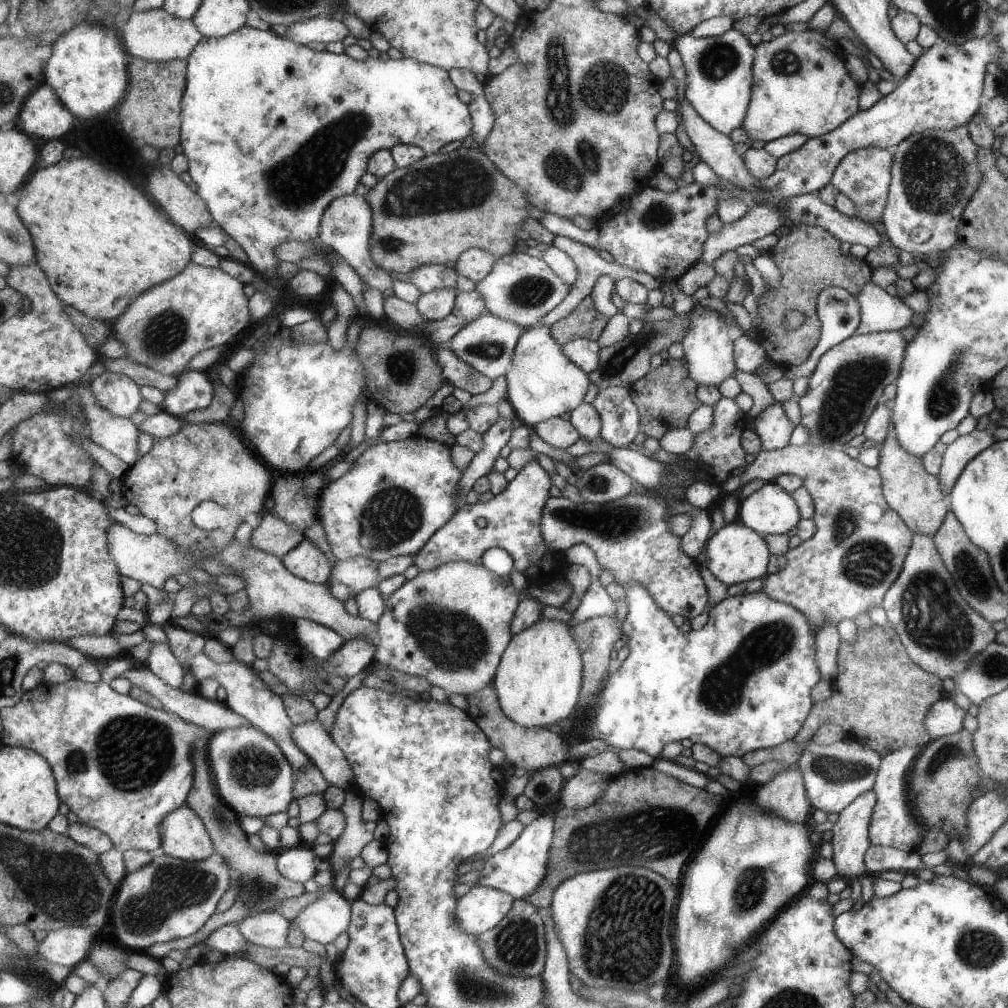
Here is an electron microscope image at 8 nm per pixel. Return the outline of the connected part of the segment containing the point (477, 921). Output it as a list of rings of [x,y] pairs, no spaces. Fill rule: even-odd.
[[[476,884],[458,902],[458,925],[468,933],[481,934],[507,917],[515,901],[505,891]]]

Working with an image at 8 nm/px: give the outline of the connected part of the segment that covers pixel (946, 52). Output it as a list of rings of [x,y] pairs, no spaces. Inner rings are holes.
[[[992,30],[983,37],[970,38],[963,45],[956,45],[943,39],[937,39],[935,44],[921,52],[914,60],[911,70],[904,76],[896,88],[889,94],[882,96],[870,108],[857,111],[836,129],[828,133],[808,138],[801,146],[776,159],[776,169],[769,177],[757,181],[756,184],[773,197],[790,199],[805,193],[816,195],[829,206],[833,206],[835,195],[838,190],[831,186],[831,178],[839,164],[849,151],[863,147],[881,147],[893,149],[893,147],[911,133],[918,133],[923,129],[949,130],[960,124],[969,122],[977,114],[979,109],[979,94],[983,86],[983,76],[986,73],[987,62],[996,62],[1000,50],[996,47]]]

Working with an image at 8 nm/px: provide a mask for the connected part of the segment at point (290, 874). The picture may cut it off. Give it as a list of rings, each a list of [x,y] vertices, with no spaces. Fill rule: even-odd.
[[[293,847],[277,852],[281,874],[298,883],[305,884],[317,874],[315,852],[311,848]]]

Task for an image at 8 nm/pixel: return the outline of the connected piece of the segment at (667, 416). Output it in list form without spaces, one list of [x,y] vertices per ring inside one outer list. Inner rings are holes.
[[[669,357],[661,365],[649,369],[644,377],[639,378],[628,391],[635,403],[639,416],[639,430],[645,436],[661,438],[663,433],[673,427],[687,427],[686,420],[695,408],[701,405],[696,397],[698,384],[688,377],[688,370],[684,357],[673,359]]]

